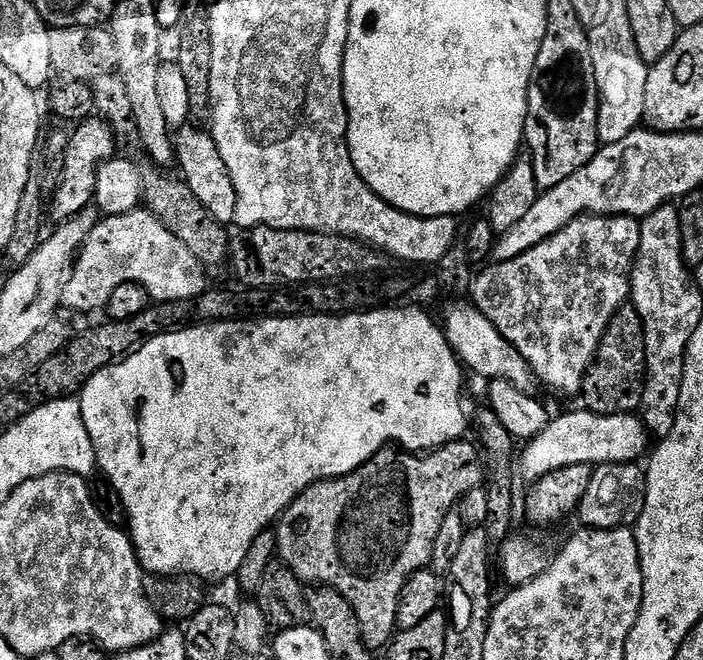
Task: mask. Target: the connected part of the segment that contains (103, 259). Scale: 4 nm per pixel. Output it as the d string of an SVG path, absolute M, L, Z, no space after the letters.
M135 210L117 216L104 216L101 224L92 224L87 238L80 246L80 251L64 281L64 289L60 295L60 303L72 312L96 312L105 307L108 299L118 286L124 283L139 284L153 301L161 304L176 304L179 300L193 300L200 295L201 273L192 255L162 226L151 212Z

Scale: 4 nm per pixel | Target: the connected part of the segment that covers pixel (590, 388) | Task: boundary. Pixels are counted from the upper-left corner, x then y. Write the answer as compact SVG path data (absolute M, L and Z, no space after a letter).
M622 307L614 314L610 326L604 329L604 337L596 351L596 359L584 375L583 407L602 416L627 416L635 413L644 393L645 362L644 327L640 316L635 308Z

